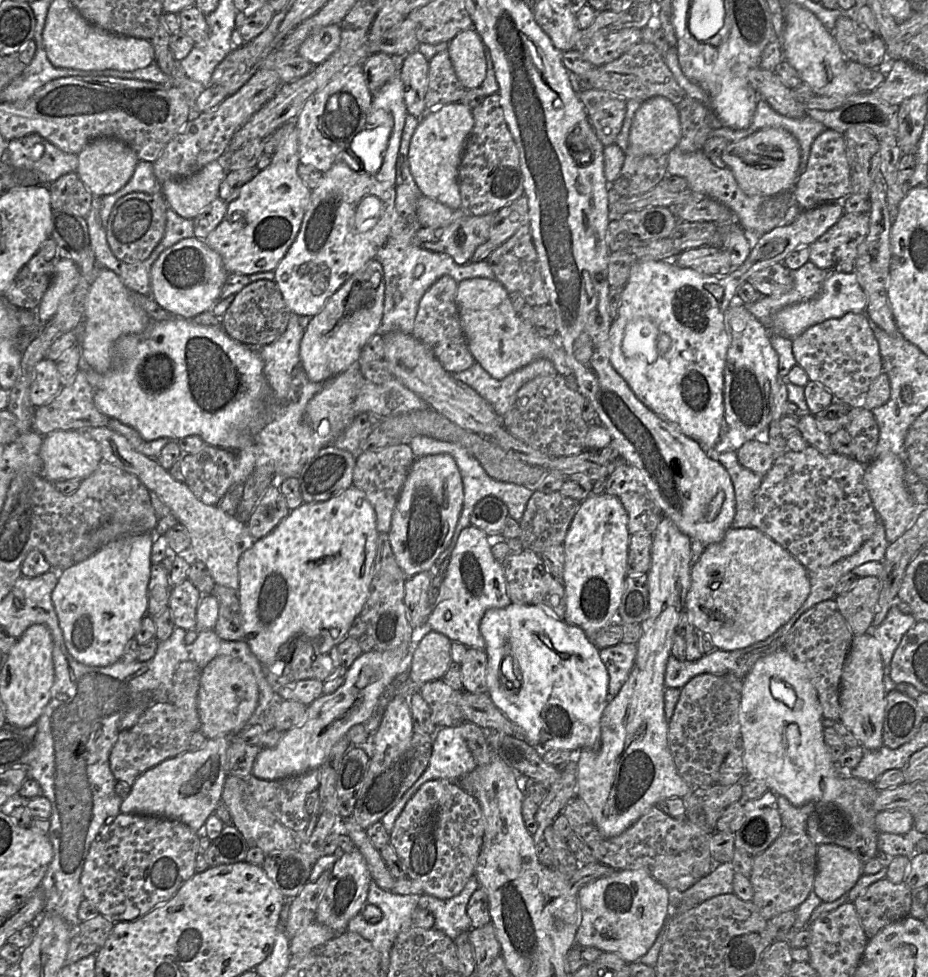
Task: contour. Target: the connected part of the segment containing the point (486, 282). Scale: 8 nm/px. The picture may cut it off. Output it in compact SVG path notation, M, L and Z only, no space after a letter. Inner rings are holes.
M471 278L457 283L455 300L468 348L475 362L493 378L504 379L539 358L550 360L563 377L573 374L557 336L543 336L524 323L513 309L509 293L495 278Z

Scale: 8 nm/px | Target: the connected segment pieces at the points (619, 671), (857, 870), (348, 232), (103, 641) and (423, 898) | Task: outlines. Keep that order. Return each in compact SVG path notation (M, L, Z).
M620 642L615 646L600 649L599 654L608 672L608 694L612 699L619 693L629 677L634 666L637 646Z
M835 844L817 846L817 869L813 891L822 902L847 895L863 875L864 863L848 849Z
M397 70L380 91L373 95L366 128L352 140L351 152L359 160L360 169L352 169L345 162L339 161L323 173L319 184L311 192L295 241L274 270L274 282L293 314L313 318L352 275L368 261L375 259L378 250L387 241L395 221L396 163L407 115L403 83Z
M156 533L118 538L88 558L59 571L51 599L65 645L81 664L105 667L121 660L126 644L137 634L148 612L151 550Z
M472 876L458 895L448 899L440 899L422 893L418 900L418 906L433 914L434 928L455 940L462 932L470 931L472 928L467 914L467 905L472 894L479 887L478 879L476 876Z

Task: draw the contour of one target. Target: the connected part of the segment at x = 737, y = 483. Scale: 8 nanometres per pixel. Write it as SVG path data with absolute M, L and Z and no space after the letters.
M735 451L721 453L718 462L729 473L734 487L736 512L731 527L751 527L755 496L761 486L763 476L743 467Z

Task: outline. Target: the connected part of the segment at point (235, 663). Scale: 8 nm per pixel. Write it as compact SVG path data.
M217 656L202 669L198 691L199 731L207 738L232 736L245 728L259 702L259 688L251 668L238 658Z

